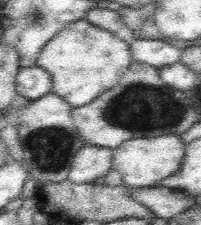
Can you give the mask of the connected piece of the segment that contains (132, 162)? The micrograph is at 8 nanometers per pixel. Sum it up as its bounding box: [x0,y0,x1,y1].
[112,135,184,187]

